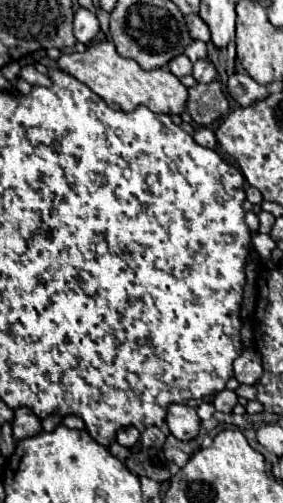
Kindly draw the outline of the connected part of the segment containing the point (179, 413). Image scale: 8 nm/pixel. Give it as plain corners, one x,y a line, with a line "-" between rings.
170,404
166,424
168,424
172,436
176,436
178,440
184,440
184,442
194,440
200,430
200,418
198,418
196,410
186,404

